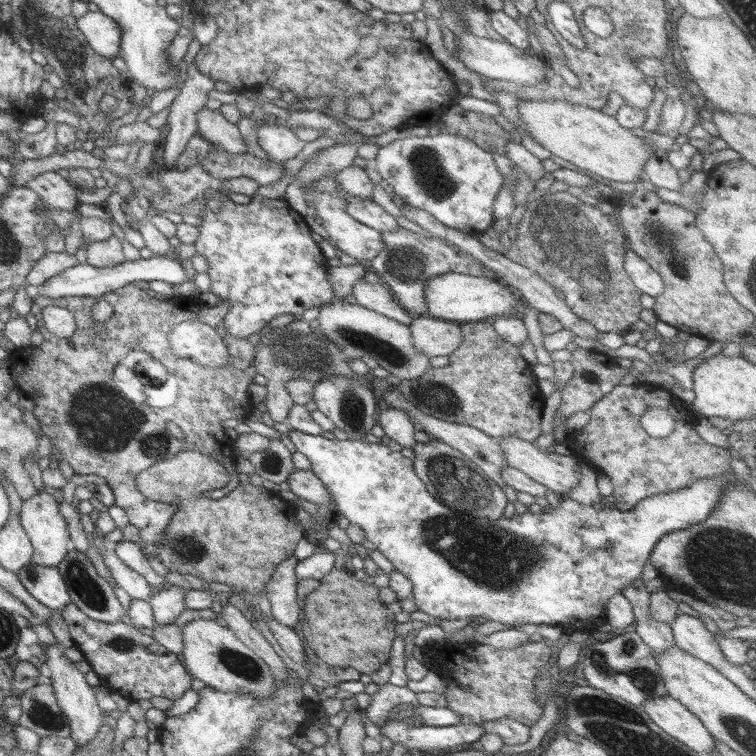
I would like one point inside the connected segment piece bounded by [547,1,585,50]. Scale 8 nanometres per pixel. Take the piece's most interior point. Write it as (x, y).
(561, 15)

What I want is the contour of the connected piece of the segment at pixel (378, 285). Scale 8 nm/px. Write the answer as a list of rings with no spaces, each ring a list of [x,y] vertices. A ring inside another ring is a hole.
[[[360,278],[352,288],[353,302],[374,310],[375,314],[390,318],[399,324],[409,326],[411,317],[400,303],[395,299],[392,291],[381,282],[366,282]]]

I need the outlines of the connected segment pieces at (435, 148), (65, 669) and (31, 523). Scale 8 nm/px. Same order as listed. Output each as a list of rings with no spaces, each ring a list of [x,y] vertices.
[[[441,132],[418,137],[408,134],[380,147],[373,162],[374,169],[394,191],[398,202],[406,202],[411,207],[426,211],[436,220],[448,226],[480,237],[482,232],[494,223],[493,204],[496,195],[503,188],[504,178],[497,170],[492,153],[476,146],[467,138]]]
[[[60,644],[47,646],[47,650],[42,657],[50,669],[51,685],[57,703],[70,722],[70,738],[78,744],[78,749],[81,749],[96,736],[98,729],[105,720],[103,718],[104,711],[98,705],[92,686],[86,682],[86,674],[79,672],[75,664],[63,654],[64,650],[65,648]]]
[[[37,492],[24,500],[19,512],[20,523],[33,549],[31,563],[44,567],[58,567],[70,550],[68,526],[60,515],[60,504],[56,498],[46,492]]]

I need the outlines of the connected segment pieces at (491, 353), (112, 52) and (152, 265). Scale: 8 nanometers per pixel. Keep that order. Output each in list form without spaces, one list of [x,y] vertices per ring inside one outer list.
[[[490,323],[458,325],[463,339],[450,354],[448,365],[430,367],[422,376],[392,386],[428,416],[477,428],[499,441],[506,436],[516,436],[534,443],[542,434],[540,420],[545,397],[538,389],[532,367],[516,346],[496,334]]]
[[[88,11],[82,18],[77,18],[77,28],[95,54],[105,58],[119,55],[122,31],[112,18],[100,11]]]
[[[153,255],[151,258],[138,259],[132,261],[124,261],[122,264],[110,266],[106,268],[96,268],[90,266],[87,262],[78,263],[70,268],[52,276],[46,283],[40,287],[27,285],[25,287],[28,296],[31,299],[38,296],[46,296],[46,298],[62,298],[62,296],[77,297],[94,297],[100,299],[103,294],[112,292],[114,289],[126,286],[131,282],[150,282],[158,280],[158,282],[166,282],[166,284],[181,285],[189,280],[188,273],[182,267],[182,263],[165,256]]]

